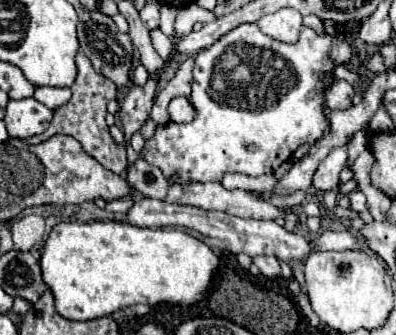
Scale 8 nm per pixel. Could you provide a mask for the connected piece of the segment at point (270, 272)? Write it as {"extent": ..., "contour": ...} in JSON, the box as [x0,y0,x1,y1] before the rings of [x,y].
{"extent":[253,257,279,279],"contour":[[[253,257],[253,263],[265,277],[275,279],[279,275],[279,259],[277,257]]]}

